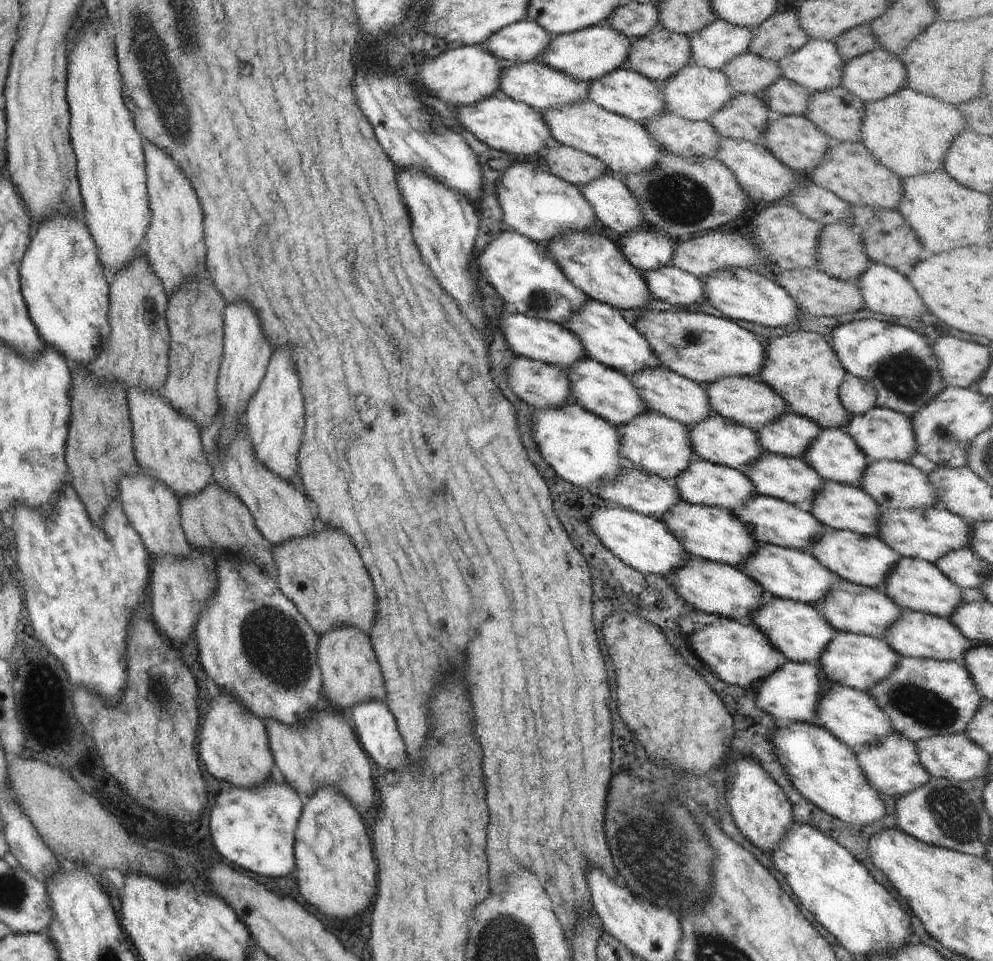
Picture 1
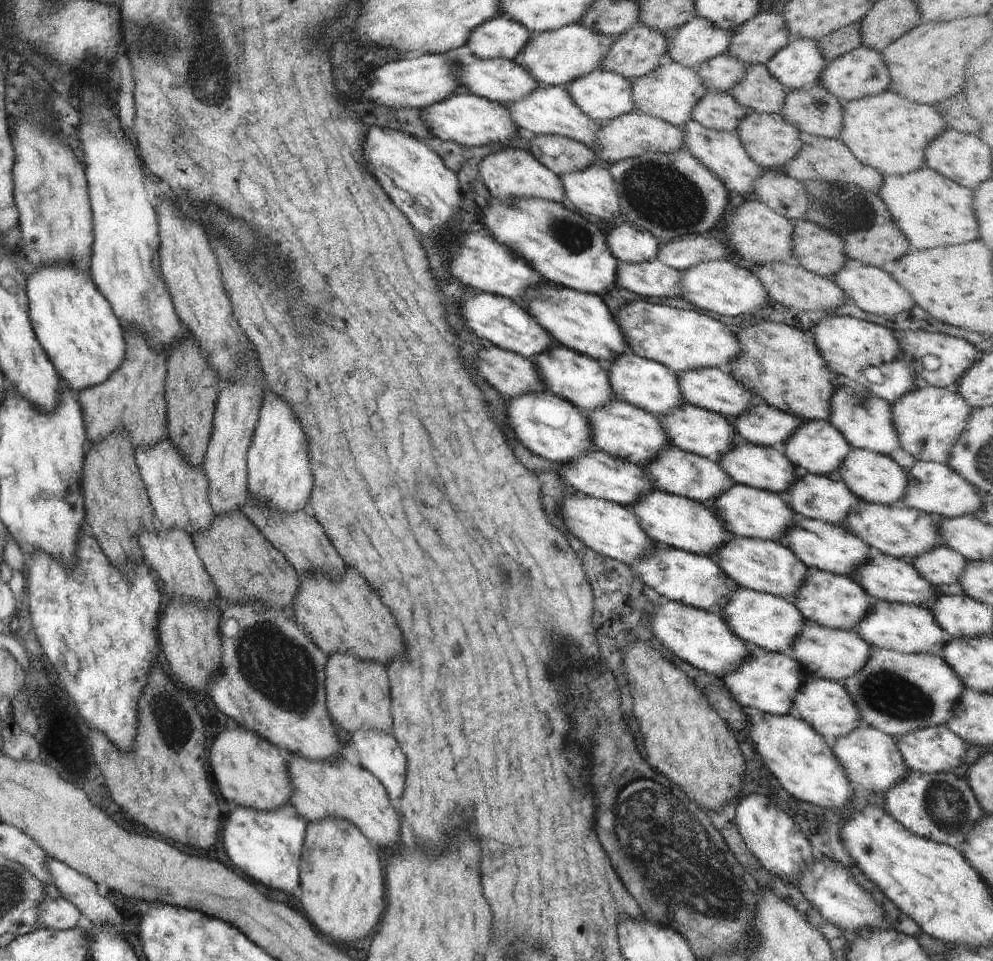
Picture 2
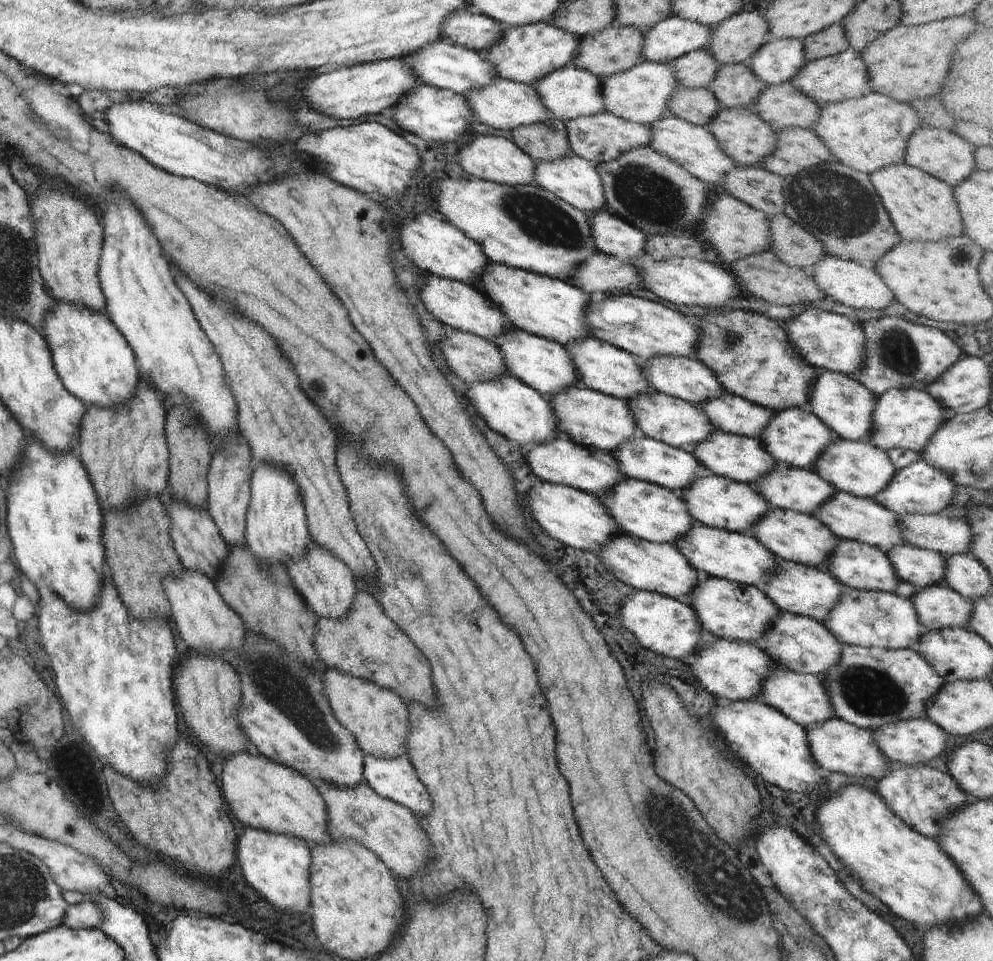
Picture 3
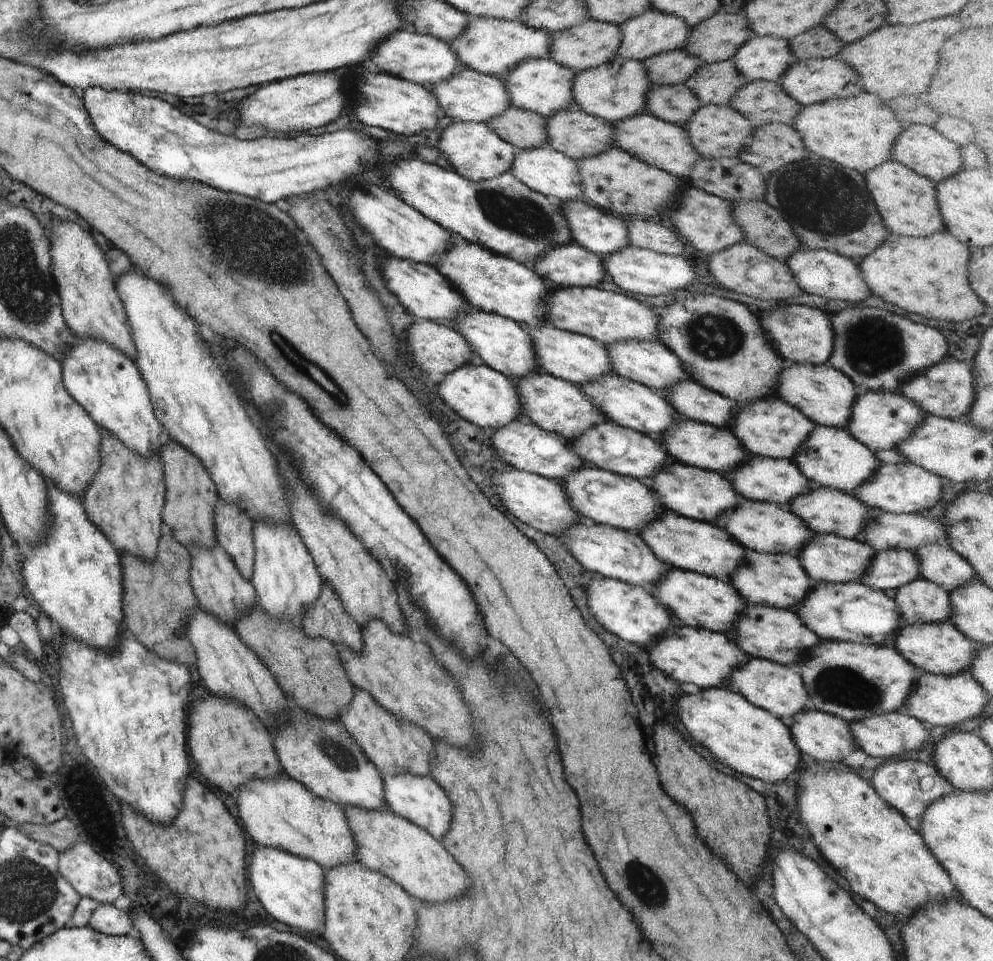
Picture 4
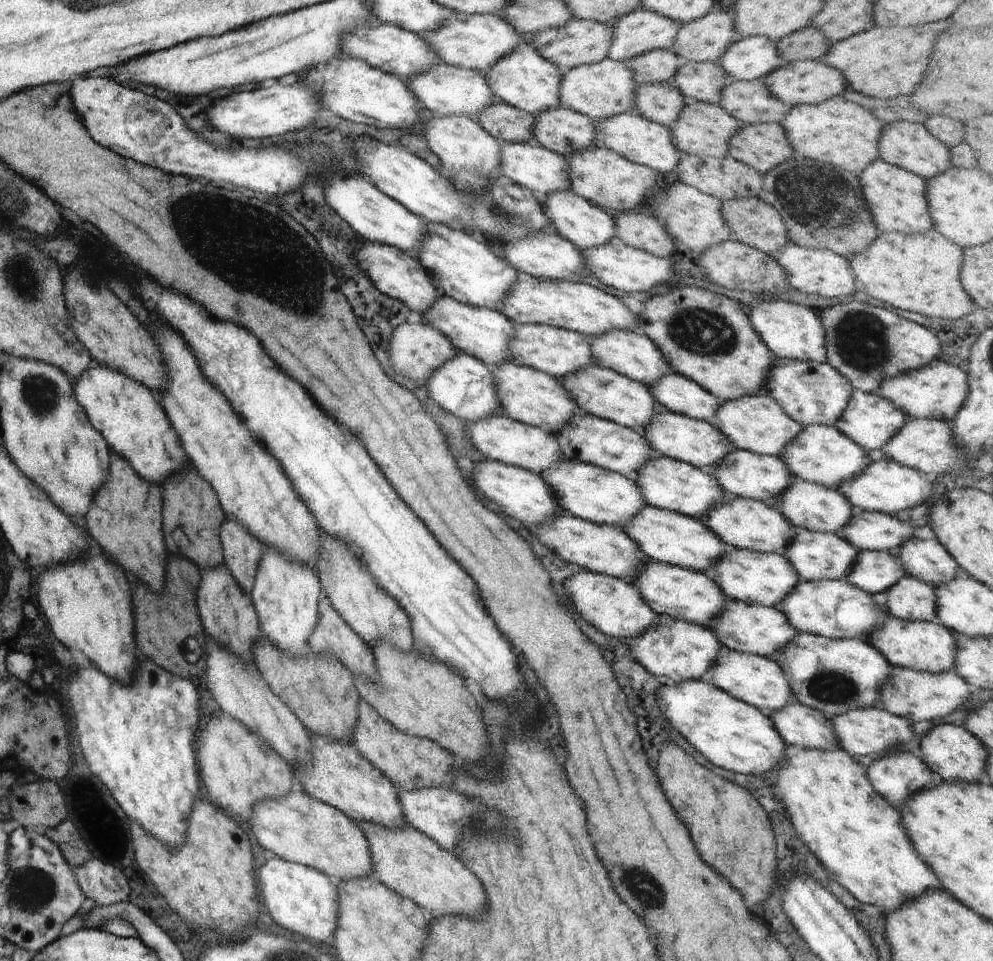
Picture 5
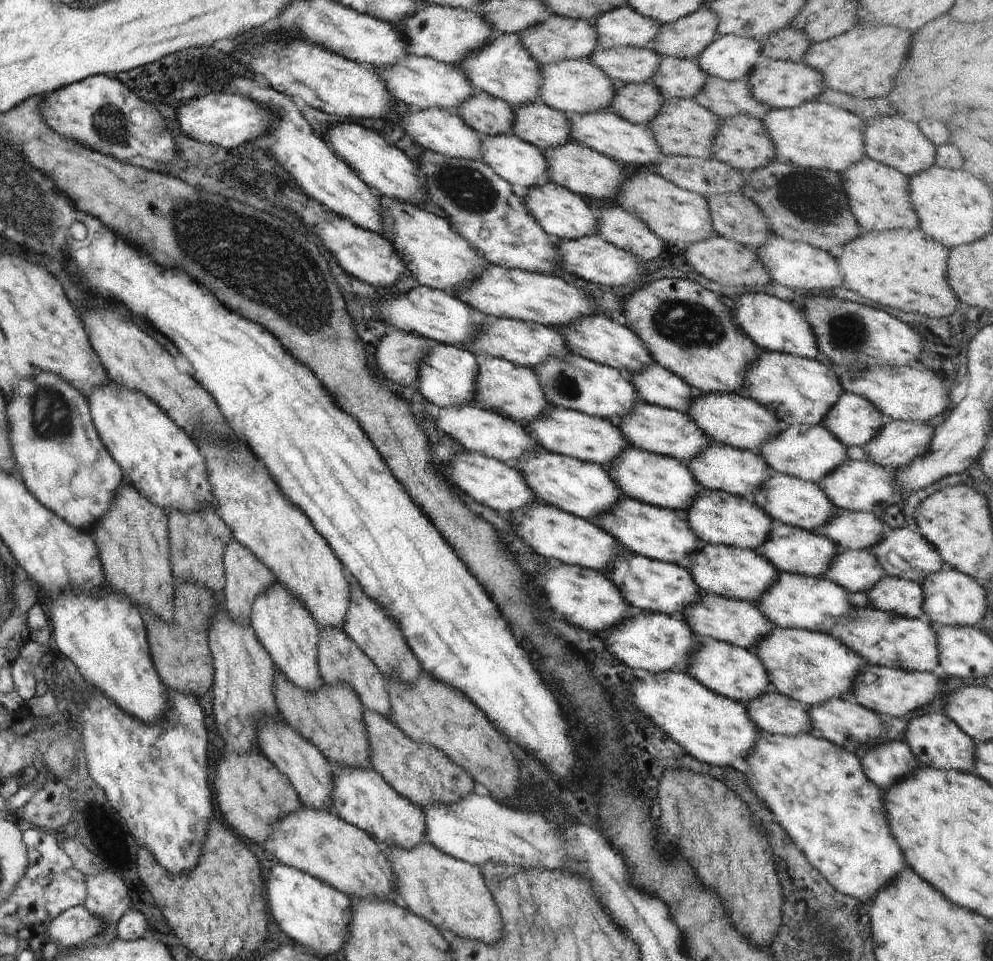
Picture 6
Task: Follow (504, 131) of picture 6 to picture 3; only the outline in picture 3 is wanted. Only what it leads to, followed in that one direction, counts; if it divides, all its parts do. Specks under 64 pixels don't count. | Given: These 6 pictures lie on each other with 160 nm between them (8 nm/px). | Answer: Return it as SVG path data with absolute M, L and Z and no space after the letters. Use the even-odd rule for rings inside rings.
M557 118L513 128L511 140L535 162L571 154L565 121Z

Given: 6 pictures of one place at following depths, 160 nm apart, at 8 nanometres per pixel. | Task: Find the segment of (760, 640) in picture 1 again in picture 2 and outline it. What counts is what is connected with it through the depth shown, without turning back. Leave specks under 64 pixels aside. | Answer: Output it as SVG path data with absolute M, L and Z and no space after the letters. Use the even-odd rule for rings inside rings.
M665 600L648 608L648 620L654 636L664 648L671 650L674 656L682 658L684 662L696 666L698 670L715 674L718 678L734 670L749 655L747 643L728 628L718 612Z

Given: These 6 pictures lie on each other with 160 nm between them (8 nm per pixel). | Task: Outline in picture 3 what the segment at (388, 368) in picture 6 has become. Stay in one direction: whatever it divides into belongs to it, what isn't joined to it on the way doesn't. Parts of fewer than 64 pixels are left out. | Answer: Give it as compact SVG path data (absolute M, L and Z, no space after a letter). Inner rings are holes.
M447 325L443 329L446 338L440 343L440 350L448 368L460 380L472 384L508 374L495 342Z

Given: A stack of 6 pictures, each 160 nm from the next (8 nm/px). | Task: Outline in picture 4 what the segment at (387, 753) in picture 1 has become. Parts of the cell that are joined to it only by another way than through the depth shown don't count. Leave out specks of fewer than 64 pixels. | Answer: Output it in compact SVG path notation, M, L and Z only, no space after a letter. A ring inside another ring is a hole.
M384 773L382 778L385 786L385 799L390 810L407 818L420 828L425 828L437 841L441 841L450 828L453 816L450 812L452 806L450 806L445 790L428 775Z

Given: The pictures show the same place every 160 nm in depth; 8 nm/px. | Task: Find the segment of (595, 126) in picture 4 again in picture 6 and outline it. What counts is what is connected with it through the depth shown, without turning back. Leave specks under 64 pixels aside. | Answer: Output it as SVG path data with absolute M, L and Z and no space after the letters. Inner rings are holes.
M538 101L522 108L516 107L514 135L542 152L571 141L566 114Z

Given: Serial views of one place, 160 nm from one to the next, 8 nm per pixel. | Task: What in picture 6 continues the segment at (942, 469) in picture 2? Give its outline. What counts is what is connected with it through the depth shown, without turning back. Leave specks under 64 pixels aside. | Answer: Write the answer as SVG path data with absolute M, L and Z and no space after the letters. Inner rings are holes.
M846 460L828 476L824 476L818 486L826 492L830 502L834 507L846 511L866 512L881 516L886 507L902 502L907 495L900 492L902 488L898 486L896 471L888 470L880 464L874 464L870 460L860 462L856 460Z

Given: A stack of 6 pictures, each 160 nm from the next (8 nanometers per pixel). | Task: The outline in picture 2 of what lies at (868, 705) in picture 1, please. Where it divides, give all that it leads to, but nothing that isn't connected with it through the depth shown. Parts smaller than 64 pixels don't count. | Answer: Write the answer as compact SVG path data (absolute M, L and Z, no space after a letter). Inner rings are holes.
M808 675L801 688L792 696L792 706L789 714L805 720L826 742L834 742L838 737L844 736L861 721L857 706L849 697L848 691L842 682L831 681L813 675Z

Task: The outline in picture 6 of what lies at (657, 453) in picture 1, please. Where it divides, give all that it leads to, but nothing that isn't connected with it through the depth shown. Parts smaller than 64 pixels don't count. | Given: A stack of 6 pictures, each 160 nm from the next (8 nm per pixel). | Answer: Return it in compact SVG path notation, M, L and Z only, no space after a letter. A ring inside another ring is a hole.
M486 358L480 368L478 368L478 376L476 376L476 394L473 404L484 408L485 410L496 411L497 414L527 425L530 420L536 420L540 414L544 414L546 410L554 408L542 388L540 382L532 369L524 366L512 365L502 358Z

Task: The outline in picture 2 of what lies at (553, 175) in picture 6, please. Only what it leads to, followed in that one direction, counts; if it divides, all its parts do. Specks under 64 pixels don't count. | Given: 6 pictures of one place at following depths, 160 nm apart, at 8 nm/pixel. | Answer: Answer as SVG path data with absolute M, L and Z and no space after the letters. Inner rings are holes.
M684 147L670 154L641 153L639 157L610 164L608 170L611 177L615 179L619 207L626 222L650 232L660 247L668 241L674 241L689 234L701 235L702 232L708 232L716 222L723 218L728 202L728 191L722 181Z

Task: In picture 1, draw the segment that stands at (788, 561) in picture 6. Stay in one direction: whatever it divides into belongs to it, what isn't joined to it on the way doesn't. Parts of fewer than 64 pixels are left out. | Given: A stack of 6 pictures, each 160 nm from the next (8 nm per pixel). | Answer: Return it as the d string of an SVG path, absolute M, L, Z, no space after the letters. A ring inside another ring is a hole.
M900 557L886 575L884 592L901 608L950 618L953 610L964 601L958 588L935 564L922 559Z

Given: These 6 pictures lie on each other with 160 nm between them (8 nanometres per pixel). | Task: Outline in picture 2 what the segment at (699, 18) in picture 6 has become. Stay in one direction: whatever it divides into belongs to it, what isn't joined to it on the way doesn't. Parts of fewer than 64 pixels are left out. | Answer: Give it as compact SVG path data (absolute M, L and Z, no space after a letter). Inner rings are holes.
M757 12L733 31L728 54L745 65L765 65L789 42L781 14Z

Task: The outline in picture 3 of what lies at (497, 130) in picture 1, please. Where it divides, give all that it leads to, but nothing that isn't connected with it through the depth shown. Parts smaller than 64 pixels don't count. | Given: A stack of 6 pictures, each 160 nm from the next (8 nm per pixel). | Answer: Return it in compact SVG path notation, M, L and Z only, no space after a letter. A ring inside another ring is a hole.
M416 83L409 94L406 93L393 107L393 119L397 126L425 141L446 141L455 144L462 135L469 134L468 130L466 132L468 122L476 121L464 96L424 83Z

